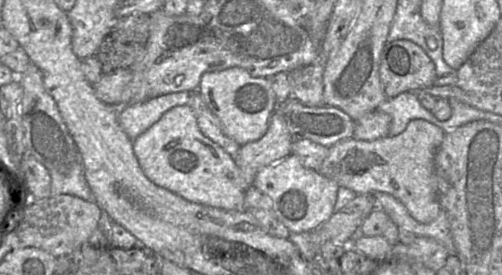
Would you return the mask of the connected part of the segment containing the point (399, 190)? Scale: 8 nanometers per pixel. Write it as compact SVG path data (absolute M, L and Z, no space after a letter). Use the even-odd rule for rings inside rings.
M421 119L408 123L400 134L376 140L350 138L329 147L318 172L358 194L384 192L400 201L409 215L419 223L429 223L443 211L438 201L438 176L435 154L445 132L438 126Z

